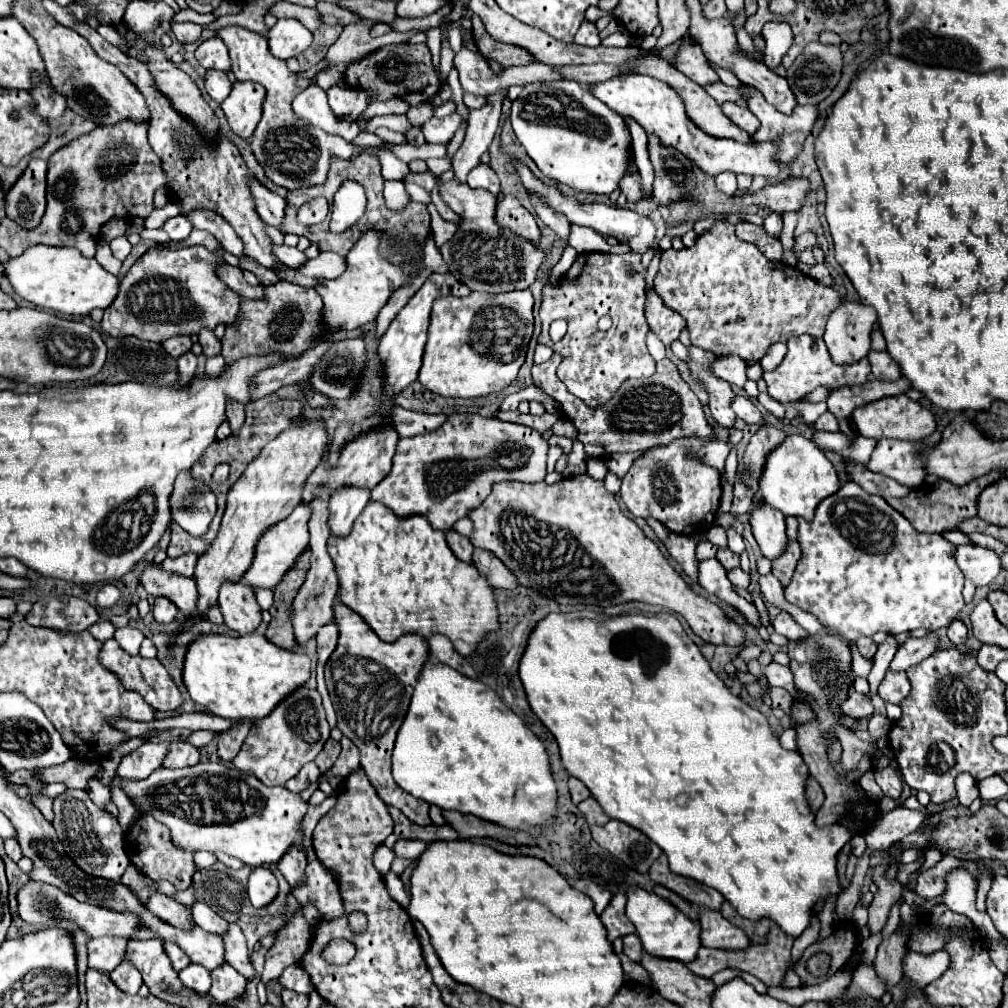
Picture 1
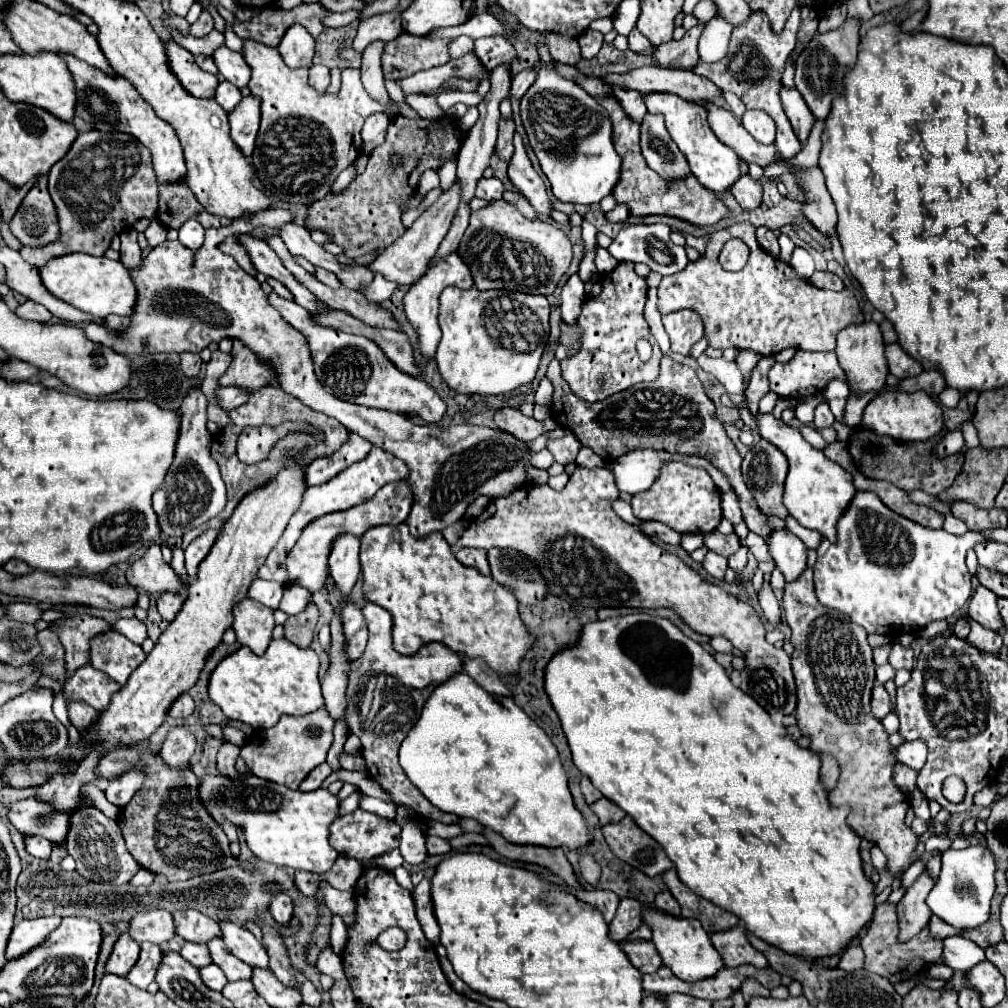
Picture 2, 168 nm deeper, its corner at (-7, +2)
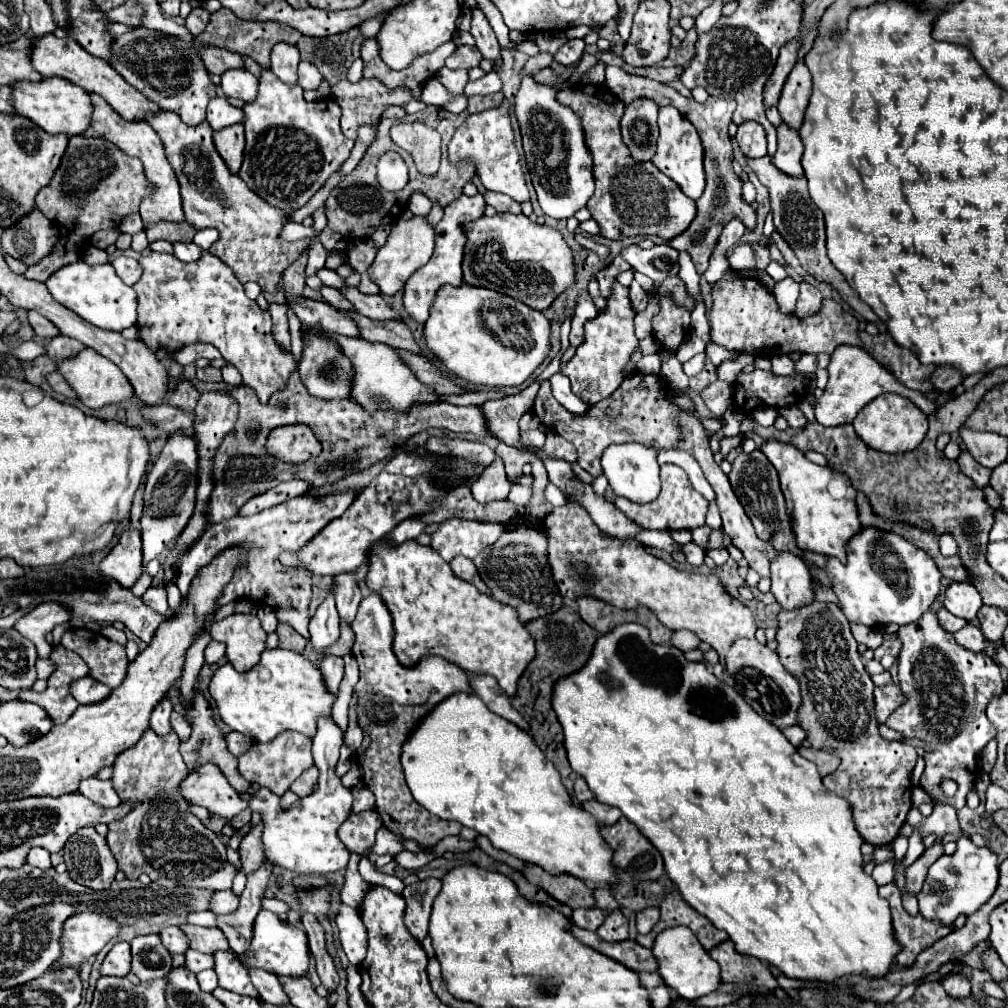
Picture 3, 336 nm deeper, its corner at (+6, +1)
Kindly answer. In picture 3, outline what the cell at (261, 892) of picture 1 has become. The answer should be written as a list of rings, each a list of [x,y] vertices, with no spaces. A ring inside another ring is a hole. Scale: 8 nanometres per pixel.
[[[260,910],[254,922],[254,936],[248,954],[238,958],[254,968],[264,968],[280,976],[304,976],[308,970],[308,938],[306,934],[290,922],[280,922],[280,918],[270,910]]]

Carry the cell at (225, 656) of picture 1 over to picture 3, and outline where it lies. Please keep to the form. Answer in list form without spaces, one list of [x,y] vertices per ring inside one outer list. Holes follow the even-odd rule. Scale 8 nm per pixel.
[[[266,648],[260,662],[248,672],[236,672],[226,662],[214,672],[208,692],[218,706],[220,718],[232,730],[258,742],[270,742],[282,730],[296,730],[312,738],[316,734],[316,718],[328,714],[334,704],[334,696],[324,688],[320,670],[302,654],[282,648]]]

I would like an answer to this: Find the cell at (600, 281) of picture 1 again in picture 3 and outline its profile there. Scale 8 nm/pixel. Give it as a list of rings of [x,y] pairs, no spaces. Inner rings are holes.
[[[614,282],[612,296],[606,300],[606,310],[584,324],[584,342],[576,348],[576,354],[560,366],[560,372],[570,378],[572,392],[586,404],[596,404],[602,398],[608,398],[624,380],[626,364],[640,342],[634,334],[634,316],[628,288]]]

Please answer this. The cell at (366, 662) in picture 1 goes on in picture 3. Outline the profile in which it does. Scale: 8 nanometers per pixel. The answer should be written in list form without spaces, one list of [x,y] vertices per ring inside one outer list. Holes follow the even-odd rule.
[[[376,594],[362,598],[358,614],[352,622],[352,630],[356,634],[352,654],[360,664],[360,680],[354,690],[358,694],[356,718],[358,726],[370,734],[370,744],[366,752],[358,758],[358,764],[362,768],[362,782],[376,796],[376,812],[380,814],[388,830],[416,840],[422,846],[434,846],[444,836],[458,834],[462,826],[460,822],[440,820],[414,802],[404,782],[404,772],[400,766],[400,746],[414,724],[424,714],[428,714],[430,708],[434,708],[450,694],[462,690],[472,692],[468,676],[462,668],[440,656],[424,656],[416,666],[402,666],[392,652],[390,612]]]

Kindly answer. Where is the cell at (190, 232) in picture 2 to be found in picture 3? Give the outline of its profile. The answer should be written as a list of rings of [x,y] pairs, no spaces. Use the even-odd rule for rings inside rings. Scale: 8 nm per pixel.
[[[174,242],[172,246],[176,258],[180,258],[182,262],[194,262],[200,258],[200,246],[196,246],[194,242]]]

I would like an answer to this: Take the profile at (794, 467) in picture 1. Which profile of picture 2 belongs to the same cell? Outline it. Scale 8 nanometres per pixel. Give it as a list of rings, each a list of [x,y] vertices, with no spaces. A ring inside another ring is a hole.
[[[757,415],[755,419],[759,423],[761,437],[773,443],[787,457],[788,473],[783,501],[785,501],[789,515],[795,517],[803,527],[819,531],[825,539],[835,543],[837,541],[837,521],[849,507],[851,499],[855,497],[851,473],[841,469],[837,463],[829,461],[823,455],[823,451],[813,449],[799,433],[799,429],[785,425],[781,419],[775,419],[773,415]]]

